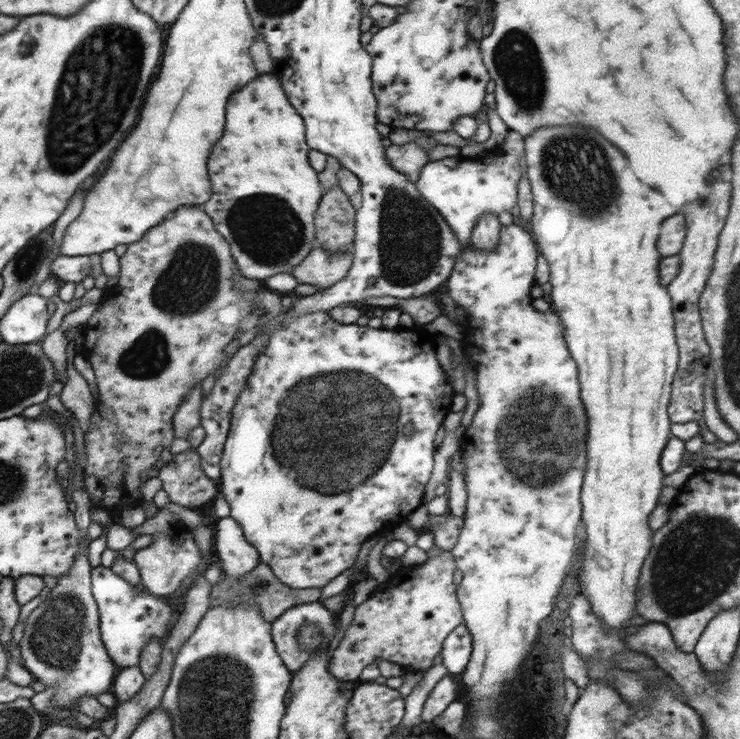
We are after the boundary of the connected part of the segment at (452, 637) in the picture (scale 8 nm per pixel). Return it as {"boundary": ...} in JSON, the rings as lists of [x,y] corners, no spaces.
{"boundary":[[[462,624],[452,630],[441,648],[442,664],[450,675],[463,673],[472,653],[472,640],[467,627]]]}

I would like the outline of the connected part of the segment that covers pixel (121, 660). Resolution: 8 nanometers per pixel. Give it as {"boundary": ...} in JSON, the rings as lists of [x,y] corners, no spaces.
{"boundary":[[[101,564],[91,570],[91,592],[99,609],[99,630],[104,648],[121,669],[139,665],[146,641],[161,642],[174,626],[176,615],[170,597],[156,597],[146,588],[138,592],[136,585]]]}

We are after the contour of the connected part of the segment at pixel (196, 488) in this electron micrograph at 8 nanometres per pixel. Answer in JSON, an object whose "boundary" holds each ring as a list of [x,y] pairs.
{"boundary":[[[196,449],[186,450],[158,467],[158,479],[171,502],[194,508],[206,504],[220,491],[218,482],[204,474]]]}

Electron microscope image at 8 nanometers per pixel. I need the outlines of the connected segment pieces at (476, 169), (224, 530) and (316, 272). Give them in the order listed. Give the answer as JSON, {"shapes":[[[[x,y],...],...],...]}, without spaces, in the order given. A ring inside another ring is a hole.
{"shapes":[[[[509,130],[502,144],[502,154],[493,156],[486,162],[475,159],[444,158],[428,161],[415,183],[420,195],[444,217],[454,234],[458,236],[462,249],[470,246],[472,228],[480,216],[514,210],[517,204],[518,186],[523,178],[521,159],[525,157],[525,137],[517,131]]],[[[232,517],[218,521],[213,539],[213,557],[223,574],[232,576],[234,582],[240,581],[242,575],[252,571],[261,562],[260,554],[246,540],[242,527]]],[[[316,247],[290,273],[300,284],[327,289],[346,276],[352,262],[352,253],[330,253]]]]}

